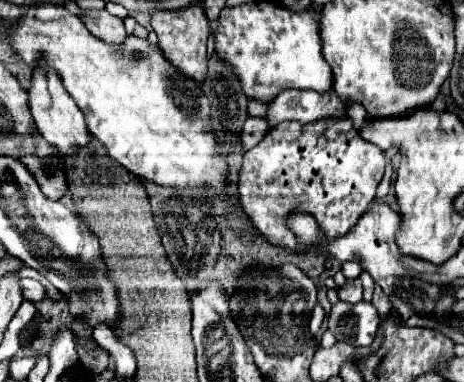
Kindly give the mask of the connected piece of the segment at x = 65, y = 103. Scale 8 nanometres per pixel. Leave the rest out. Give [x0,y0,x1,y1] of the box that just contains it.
[29,68,89,156]

